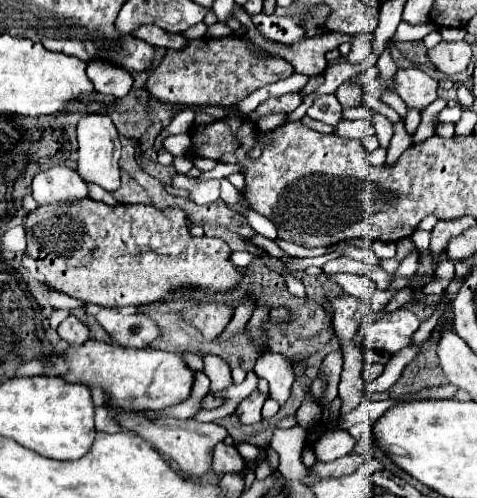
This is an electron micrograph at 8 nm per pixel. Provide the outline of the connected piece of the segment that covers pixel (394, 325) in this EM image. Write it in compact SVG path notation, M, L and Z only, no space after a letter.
M397 309L371 325L371 329L363 335L363 345L367 349L393 355L403 347L411 345L411 339L417 329L419 319L409 309Z

